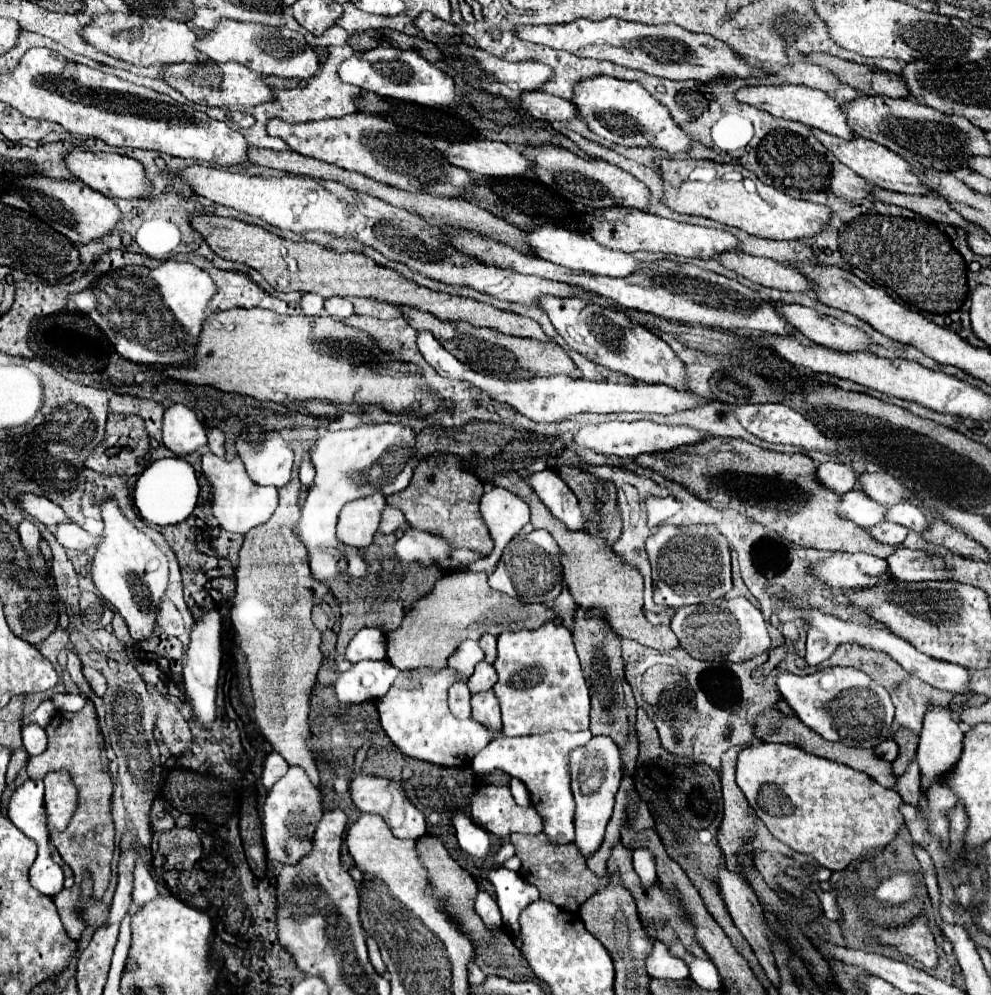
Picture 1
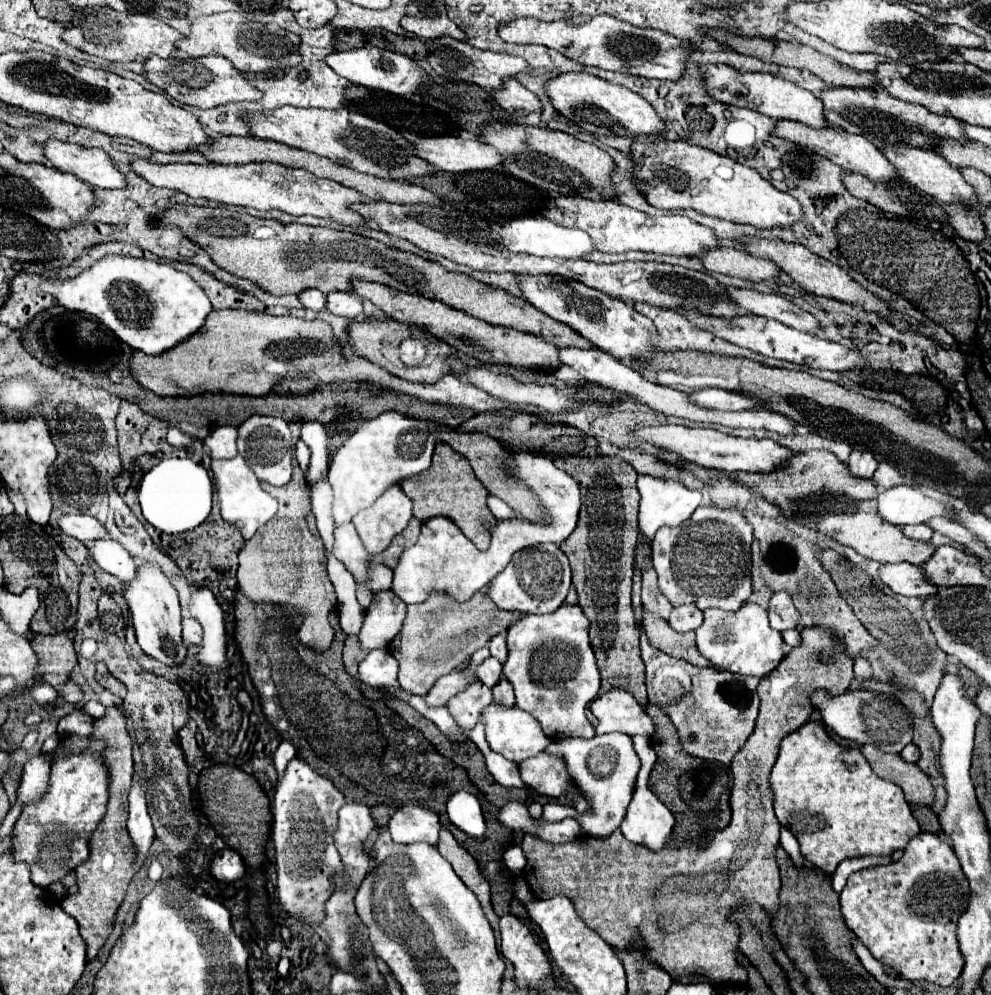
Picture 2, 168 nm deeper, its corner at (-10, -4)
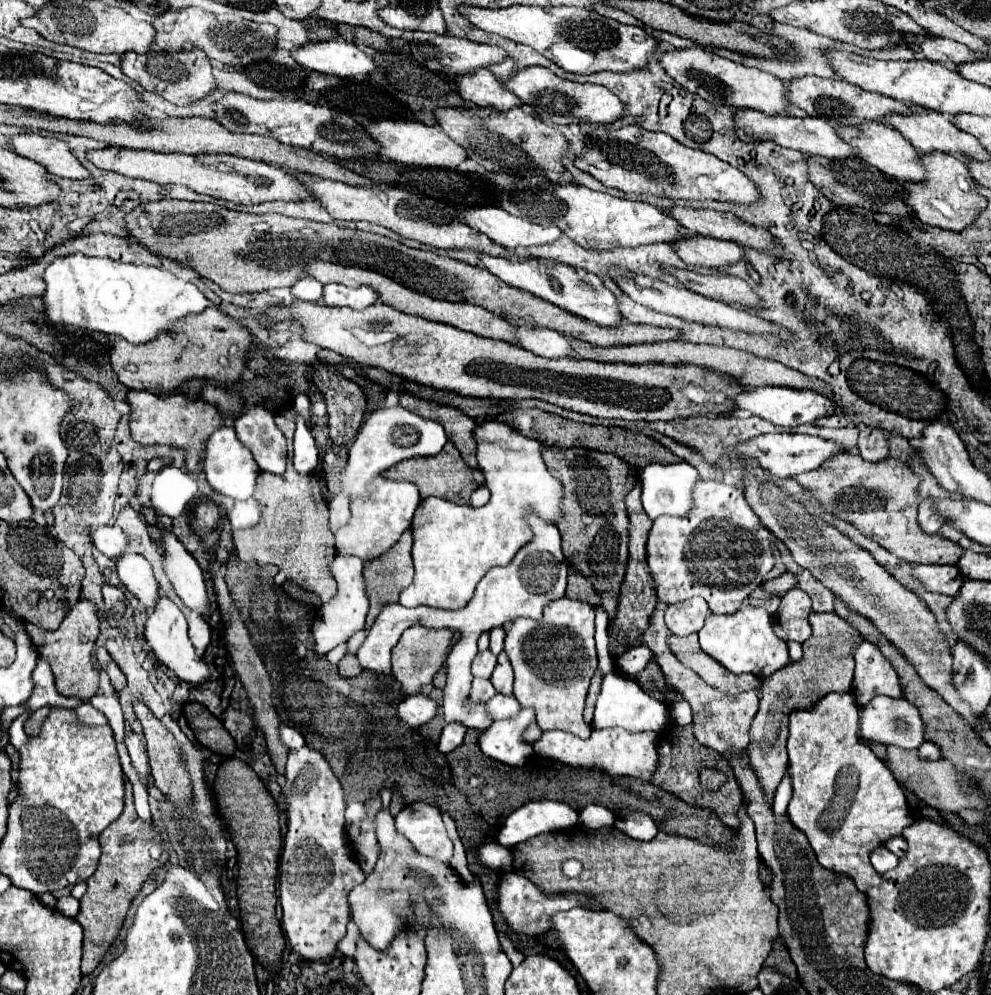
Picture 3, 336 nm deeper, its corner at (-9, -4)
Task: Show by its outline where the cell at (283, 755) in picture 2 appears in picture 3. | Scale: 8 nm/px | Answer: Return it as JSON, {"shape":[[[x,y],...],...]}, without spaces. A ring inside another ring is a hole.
{"shape":[[[281,727],[281,743],[289,749],[289,751],[295,751],[295,749],[301,749],[305,743],[303,743],[303,735],[299,735],[299,731],[295,731],[293,727]]]}

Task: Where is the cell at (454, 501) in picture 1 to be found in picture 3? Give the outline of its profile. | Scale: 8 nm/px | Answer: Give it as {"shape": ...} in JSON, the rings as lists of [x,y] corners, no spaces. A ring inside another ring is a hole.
{"shape":[[[447,441],[443,451],[439,451],[439,455],[433,457],[419,457],[419,459],[409,459],[405,463],[399,463],[387,471],[383,471],[383,477],[391,477],[391,479],[401,479],[401,481],[409,481],[413,485],[417,485],[421,499],[427,497],[439,497],[439,499],[447,499],[459,505],[471,505],[471,493],[479,487],[485,485],[485,477],[479,469],[471,469],[463,463],[457,447]]]}

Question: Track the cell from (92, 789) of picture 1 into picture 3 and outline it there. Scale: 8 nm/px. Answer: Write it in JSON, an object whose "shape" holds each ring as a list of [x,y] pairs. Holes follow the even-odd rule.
{"shape":[[[125,781],[125,807],[119,819],[115,819],[101,835],[101,859],[97,865],[97,871],[85,881],[87,891],[81,897],[81,909],[75,917],[75,921],[83,927],[83,959],[81,959],[81,973],[89,975],[95,971],[99,961],[103,959],[109,945],[115,941],[127,909],[133,901],[133,897],[139,893],[141,885],[147,881],[149,873],[153,873],[157,867],[165,865],[169,855],[167,849],[161,843],[161,837],[153,829],[153,825],[143,823],[135,809],[133,809],[133,791],[131,783]]]}

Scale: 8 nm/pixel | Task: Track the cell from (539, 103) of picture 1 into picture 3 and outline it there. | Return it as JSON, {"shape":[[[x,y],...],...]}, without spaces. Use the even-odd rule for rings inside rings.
{"shape":[[[489,69],[475,71],[475,75],[457,77],[457,85],[459,93],[479,107],[509,111],[523,105],[519,99],[515,99],[515,93],[507,91],[507,87],[503,87],[503,83]]]}

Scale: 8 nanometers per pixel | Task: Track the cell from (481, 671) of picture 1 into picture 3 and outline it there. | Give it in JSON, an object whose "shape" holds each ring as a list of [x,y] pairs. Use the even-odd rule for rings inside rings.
{"shape":[[[489,649],[483,651],[483,653],[477,653],[477,657],[473,661],[473,675],[489,679],[493,669],[495,669],[495,665],[497,665],[497,657]]]}

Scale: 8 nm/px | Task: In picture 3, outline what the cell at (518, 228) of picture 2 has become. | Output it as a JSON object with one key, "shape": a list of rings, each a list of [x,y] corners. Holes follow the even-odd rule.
{"shape":[[[499,207],[467,209],[463,211],[463,215],[465,215],[465,223],[471,223],[471,227],[485,233],[491,241],[501,243],[507,249],[547,245],[563,235],[557,225],[543,227],[525,217],[509,215]]]}

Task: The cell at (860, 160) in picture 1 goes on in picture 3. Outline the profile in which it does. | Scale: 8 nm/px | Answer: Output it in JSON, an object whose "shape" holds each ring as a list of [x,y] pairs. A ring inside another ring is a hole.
{"shape":[[[737,109],[737,123],[739,123],[739,137],[749,135],[751,139],[757,139],[757,141],[773,141],[781,147],[787,147],[787,149],[795,149],[795,151],[801,151],[801,153],[807,153],[807,155],[821,155],[821,157],[827,157],[827,159],[855,159],[857,157],[857,151],[847,145],[839,133],[825,121],[825,119],[815,119],[815,117],[805,117],[805,119],[799,119],[799,117],[791,117],[791,115],[763,115],[761,111],[751,111],[751,109],[745,109],[745,111],[739,111]]]}

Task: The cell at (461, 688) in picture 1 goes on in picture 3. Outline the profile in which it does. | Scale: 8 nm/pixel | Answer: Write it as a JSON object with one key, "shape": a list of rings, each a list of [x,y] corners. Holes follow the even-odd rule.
{"shape":[[[473,679],[473,689],[469,693],[467,707],[477,707],[479,703],[485,703],[487,699],[491,699],[495,693],[497,691],[489,679]]]}

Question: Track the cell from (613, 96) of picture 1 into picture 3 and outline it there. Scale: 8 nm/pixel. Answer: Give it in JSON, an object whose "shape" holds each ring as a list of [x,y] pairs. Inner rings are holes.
{"shape":[[[527,67],[523,71],[517,71],[515,77],[505,83],[505,87],[509,91],[513,91],[525,105],[531,105],[533,109],[537,109],[541,119],[551,121],[551,123],[611,125],[617,119],[627,115],[627,107],[623,105],[623,101],[607,87],[593,85],[593,83],[567,81],[567,79],[561,79],[559,75],[555,75],[551,69],[543,69],[543,67]]]}

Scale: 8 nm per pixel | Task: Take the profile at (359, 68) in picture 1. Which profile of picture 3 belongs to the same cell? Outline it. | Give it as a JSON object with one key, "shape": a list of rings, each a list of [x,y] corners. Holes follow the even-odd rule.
{"shape":[[[341,37],[321,43],[307,43],[301,49],[293,51],[293,57],[305,69],[337,77],[369,77],[379,69],[369,53],[361,51],[357,45],[347,43]]]}

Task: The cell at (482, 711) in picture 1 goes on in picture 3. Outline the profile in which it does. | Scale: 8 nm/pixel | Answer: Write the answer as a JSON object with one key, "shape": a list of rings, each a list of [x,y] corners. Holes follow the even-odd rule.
{"shape":[[[505,651],[497,657],[497,667],[491,675],[491,683],[497,689],[497,693],[503,693],[503,695],[513,693],[513,669],[511,669],[511,663],[509,663]]]}

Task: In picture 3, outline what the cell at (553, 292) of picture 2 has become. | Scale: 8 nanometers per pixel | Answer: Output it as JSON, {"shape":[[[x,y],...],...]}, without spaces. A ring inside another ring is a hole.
{"shape":[[[479,255],[483,267],[497,275],[501,281],[509,283],[511,287],[517,287],[521,291],[527,291],[547,303],[557,305],[559,309],[565,309],[581,319],[587,319],[599,327],[619,327],[623,321],[623,313],[619,309],[617,297],[603,285],[603,281],[587,273],[583,269],[575,269],[563,263],[547,261],[547,259],[533,259],[531,263],[511,263],[507,259],[491,257],[491,255]]]}

